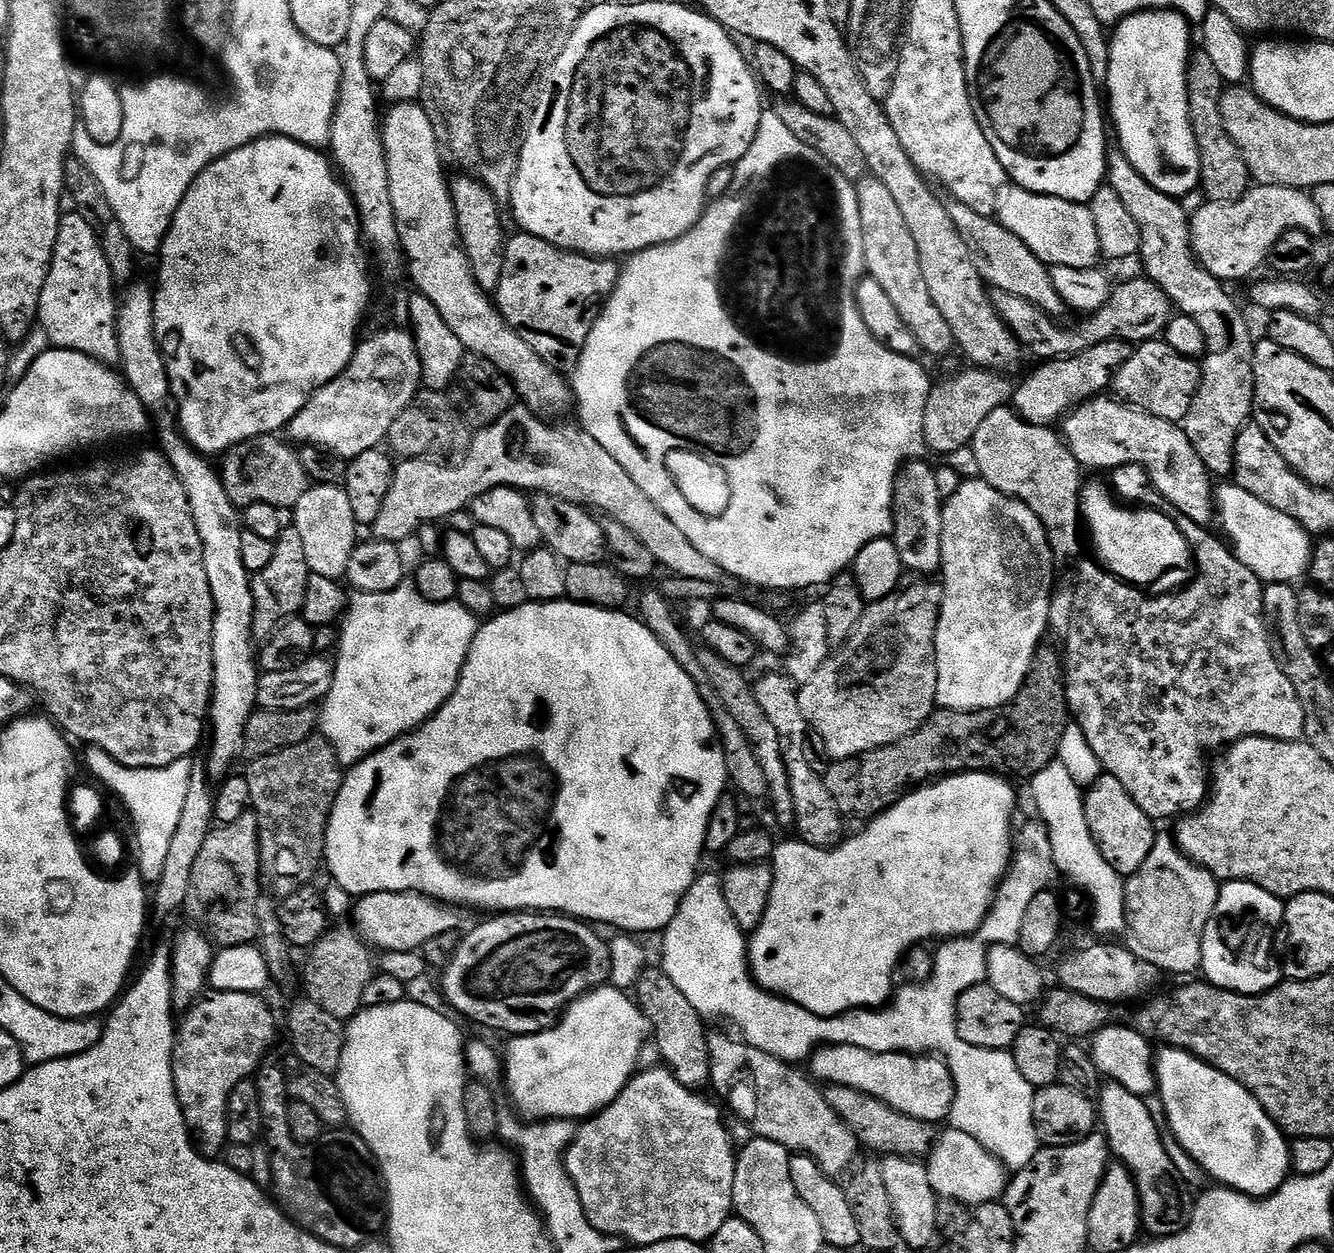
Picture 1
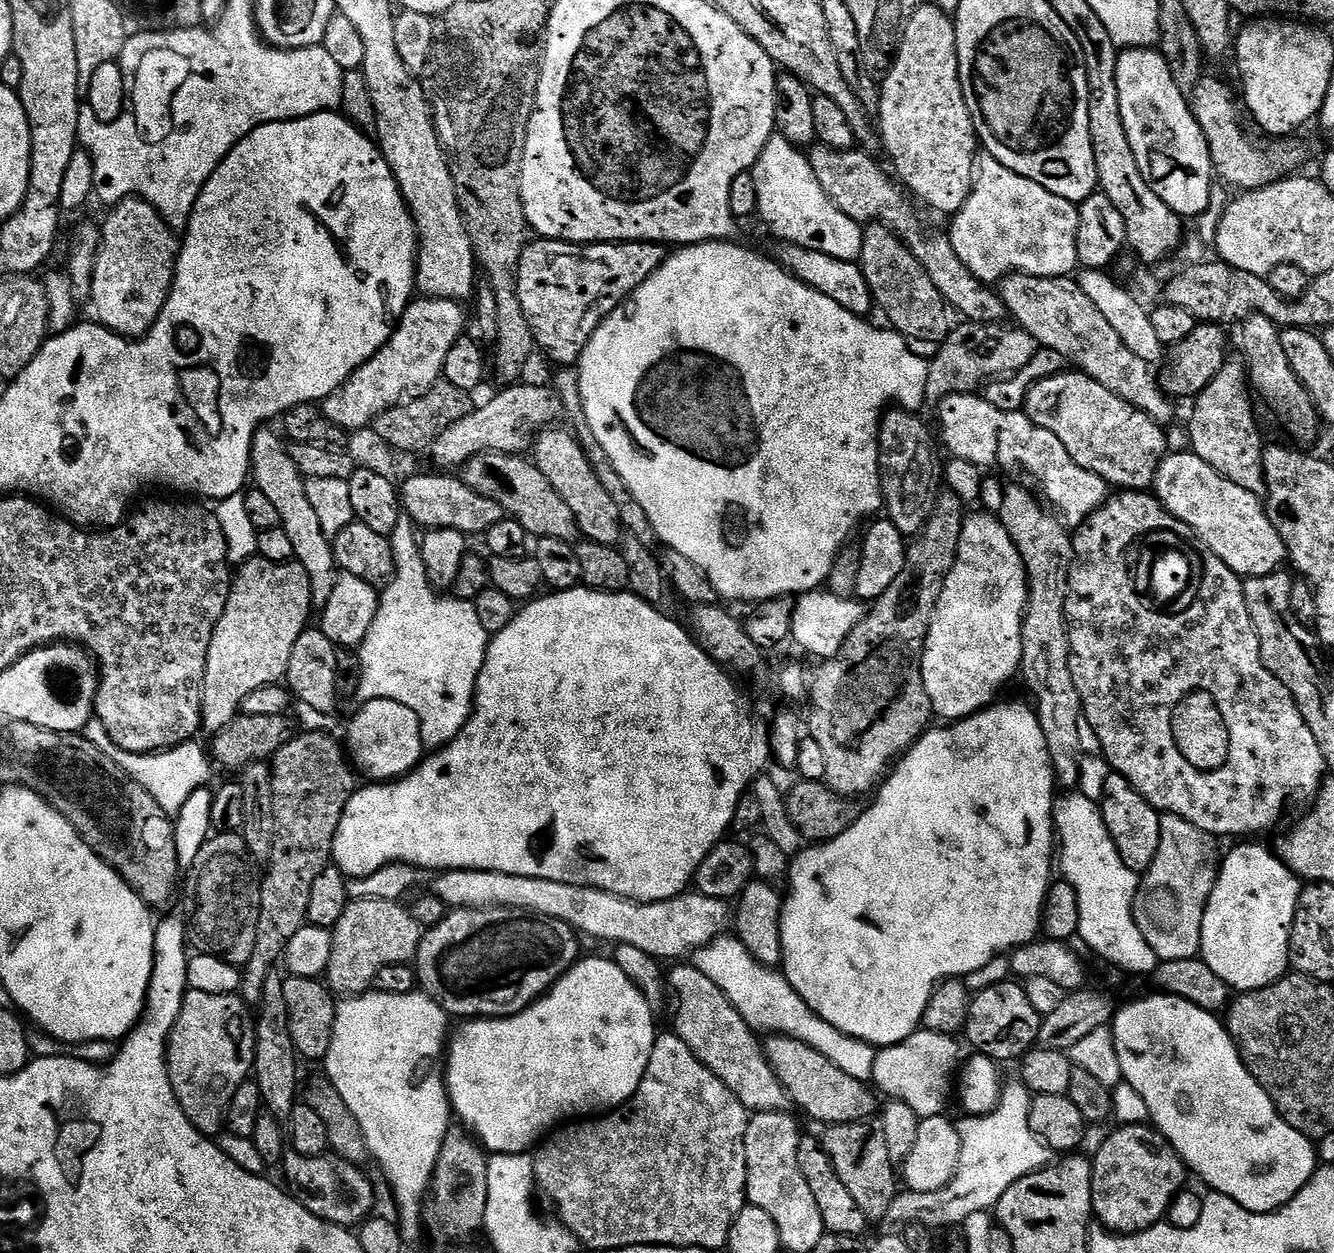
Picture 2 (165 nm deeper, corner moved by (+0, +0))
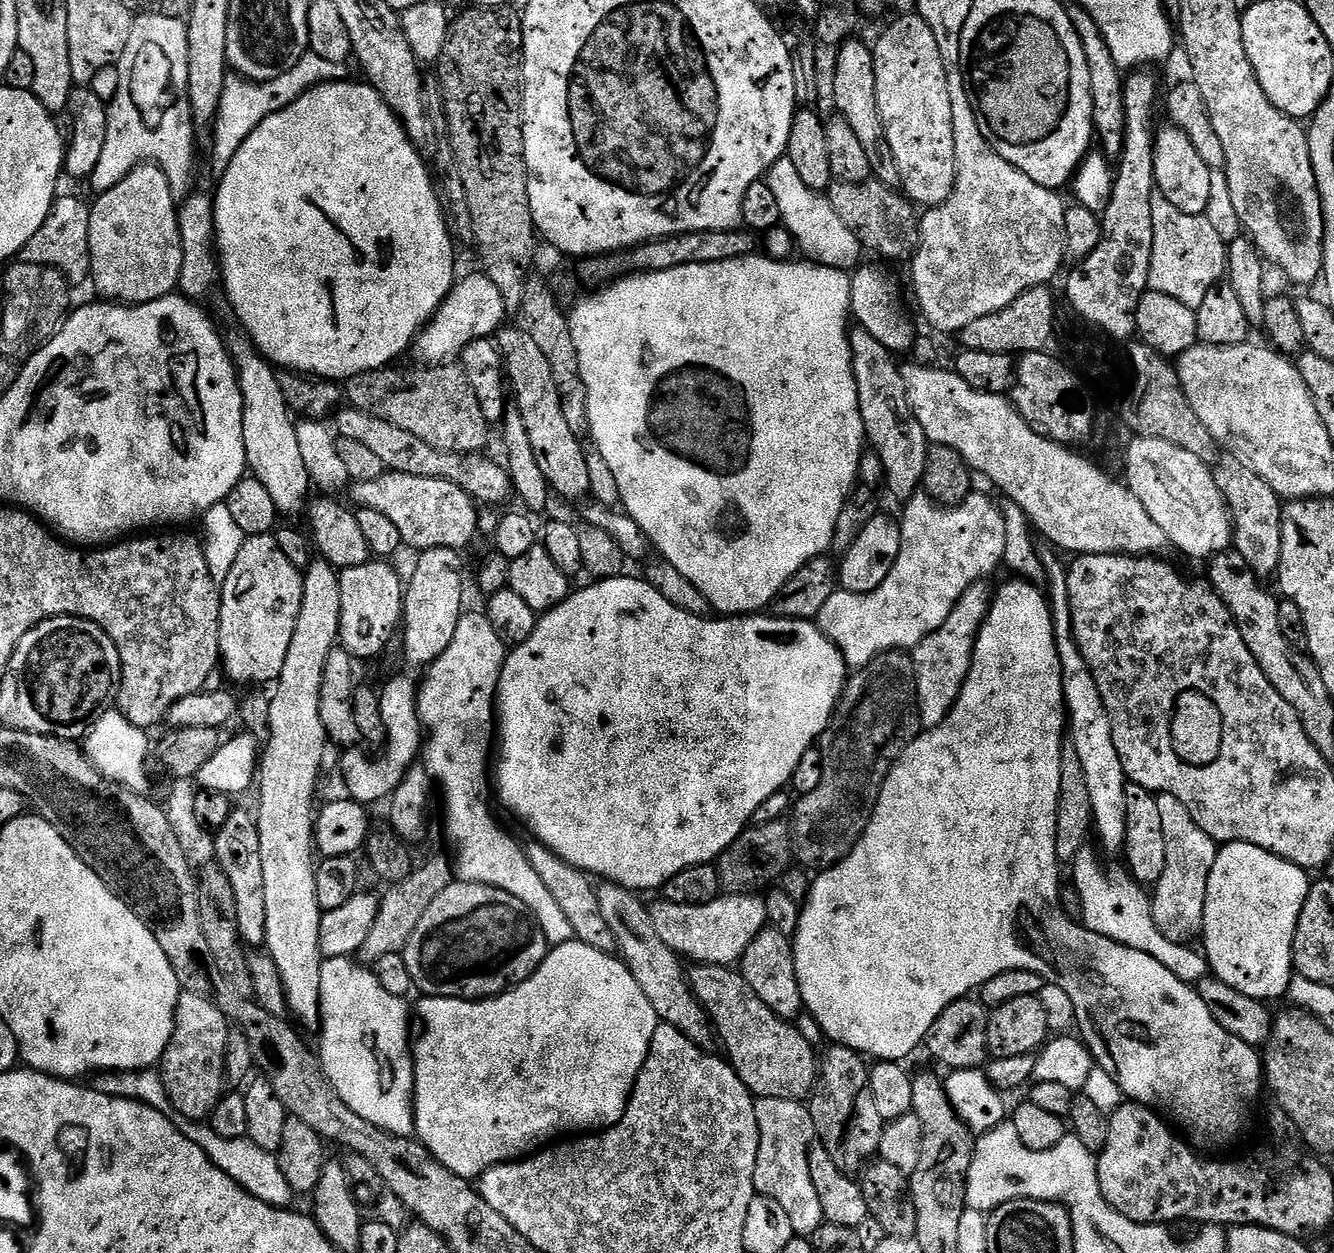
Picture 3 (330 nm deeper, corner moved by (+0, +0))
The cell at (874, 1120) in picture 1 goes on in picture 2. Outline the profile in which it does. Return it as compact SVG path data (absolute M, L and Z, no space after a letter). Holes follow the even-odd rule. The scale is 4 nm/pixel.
M769 1035L763 1041L764 1054L778 1082L782 1082L789 1101L797 1104L812 1120L817 1120L820 1126L831 1126L833 1124L853 1124L859 1120L867 1121L872 1112L872 1092L865 1081L858 1078L850 1078L830 1062L818 1050L806 1046L789 1036Z

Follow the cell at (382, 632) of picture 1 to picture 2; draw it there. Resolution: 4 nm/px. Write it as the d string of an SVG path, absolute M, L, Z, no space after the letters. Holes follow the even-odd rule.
M400 515L398 526L394 526L390 539L396 573L383 585L378 612L374 614L370 630L358 649L361 662L358 696L364 702L397 700L403 706L414 710L418 722L421 723L423 747L435 750L449 744L466 726L469 716L472 715L478 674L488 653L490 637L482 627L482 621L478 619L472 601L457 600L448 594L439 596L441 593L429 580L426 566L423 564L420 553L421 537L418 535L417 525L413 524L409 516Z

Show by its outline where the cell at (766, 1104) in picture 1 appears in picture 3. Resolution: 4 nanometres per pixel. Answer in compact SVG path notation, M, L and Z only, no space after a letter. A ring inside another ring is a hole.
M601 883L596 893L602 916L609 923L610 930L614 930L619 959L623 960L630 974L634 974L634 982L642 986L642 994L650 998L650 1006L654 1006L657 1021L682 1030L682 1034L686 1034L686 1038L693 1040L699 1048L711 1049L711 1044L715 1045L718 1037L712 1021L708 1019L708 1011L692 993L681 957L672 952L670 946L662 942L662 938L658 938L658 930L652 924L649 905L644 905L640 901L643 899L633 889L623 888L621 884Z

